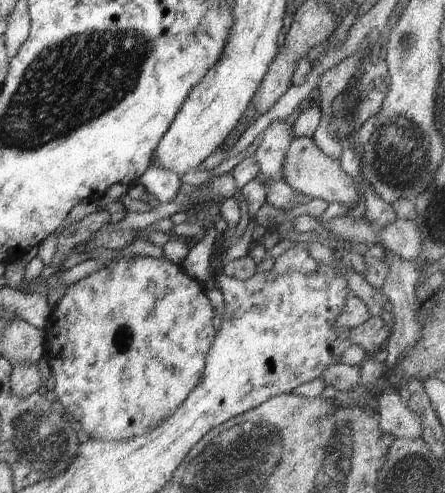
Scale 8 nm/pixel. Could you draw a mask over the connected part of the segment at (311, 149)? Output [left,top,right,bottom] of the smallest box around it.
[282,137,360,206]

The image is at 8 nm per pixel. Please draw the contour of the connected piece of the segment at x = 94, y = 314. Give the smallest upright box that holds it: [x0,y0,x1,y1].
[44,253,215,440]

